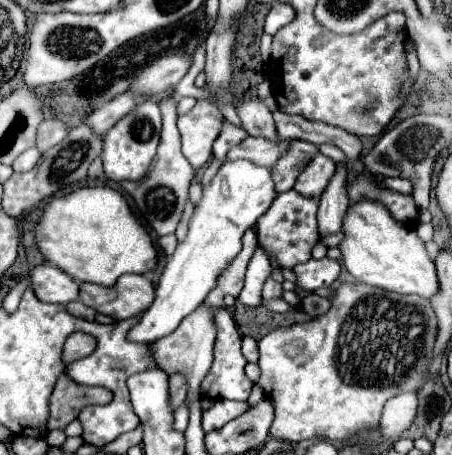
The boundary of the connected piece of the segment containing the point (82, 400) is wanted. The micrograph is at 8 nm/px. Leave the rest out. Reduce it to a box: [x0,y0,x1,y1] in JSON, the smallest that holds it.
[49,372,113,430]

